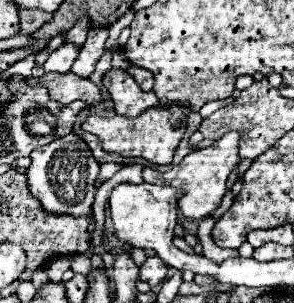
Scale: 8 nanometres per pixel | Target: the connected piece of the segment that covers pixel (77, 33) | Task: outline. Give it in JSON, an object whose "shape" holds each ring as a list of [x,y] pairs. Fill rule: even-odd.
{"shape":[[[86,16],[80,18],[78,24],[76,24],[72,30],[66,32],[66,42],[74,44],[76,48],[82,48],[82,46],[84,46],[84,40],[86,40],[86,34],[88,34],[88,28],[90,28],[88,18],[86,18]]]}

